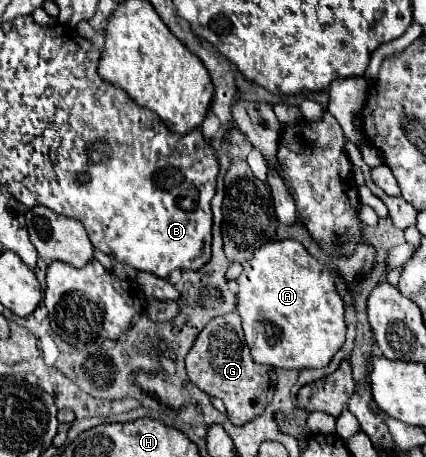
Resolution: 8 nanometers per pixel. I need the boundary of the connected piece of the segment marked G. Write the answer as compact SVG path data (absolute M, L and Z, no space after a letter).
M236 312L206 324L206 328L198 334L192 350L186 354L186 372L200 390L204 390L208 396L220 398L226 404L228 420L236 426L242 426L264 412L276 388L274 370L252 360L250 348L244 344L240 316Z

